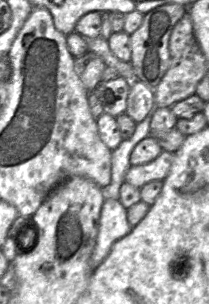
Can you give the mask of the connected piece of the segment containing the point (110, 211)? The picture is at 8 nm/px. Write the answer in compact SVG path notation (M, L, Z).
M105 199L101 207L96 244L90 257L92 271L104 261L113 244L128 235L131 230L126 209L120 201Z

